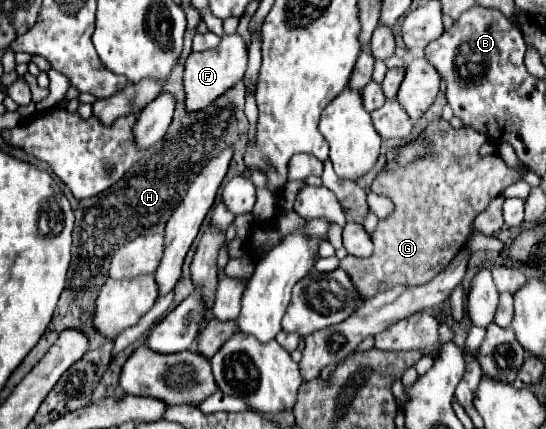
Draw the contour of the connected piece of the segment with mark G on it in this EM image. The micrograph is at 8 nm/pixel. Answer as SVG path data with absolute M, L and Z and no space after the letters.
M444 119L432 121L428 127L428 133L436 137L436 145L424 161L414 161L408 167L394 169L394 173L382 171L374 183L370 185L372 191L386 195L394 203L394 213L388 215L386 219L378 221L376 235L372 233L372 243L374 243L374 253L368 259L358 259L354 255L346 255L340 261L340 267L348 273L352 285L356 287L358 295L362 301L374 297L378 291L392 289L396 285L424 285L438 273L442 273L452 257L462 249L462 245L468 239L468 233L472 231L472 221L478 213L482 213L488 203L498 197L508 185L516 183L520 179L520 173L512 167L508 167L500 155L486 155L482 157L480 145L484 143L484 133L478 133L472 127L462 127L454 129L450 123Z

